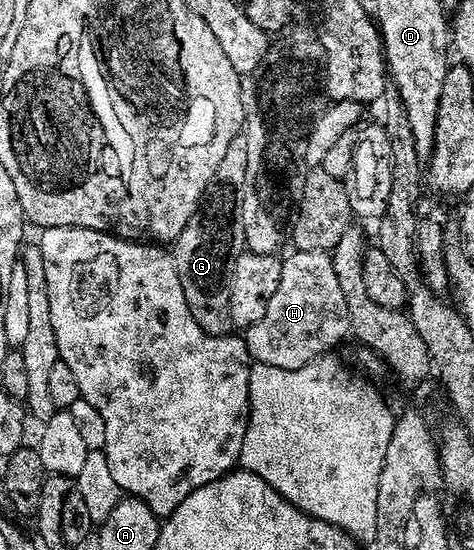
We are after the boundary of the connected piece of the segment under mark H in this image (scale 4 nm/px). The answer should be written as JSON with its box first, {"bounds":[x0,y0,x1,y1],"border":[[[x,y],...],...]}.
{"bounds":[243,247,348,367],"border":[[[294,247],[284,251],[282,273],[278,286],[266,301],[266,309],[258,313],[249,323],[243,324],[244,347],[253,360],[270,361],[283,367],[301,367],[318,357],[348,335],[346,321],[346,297],[342,297],[341,286],[334,270],[334,257],[327,247]]]}

